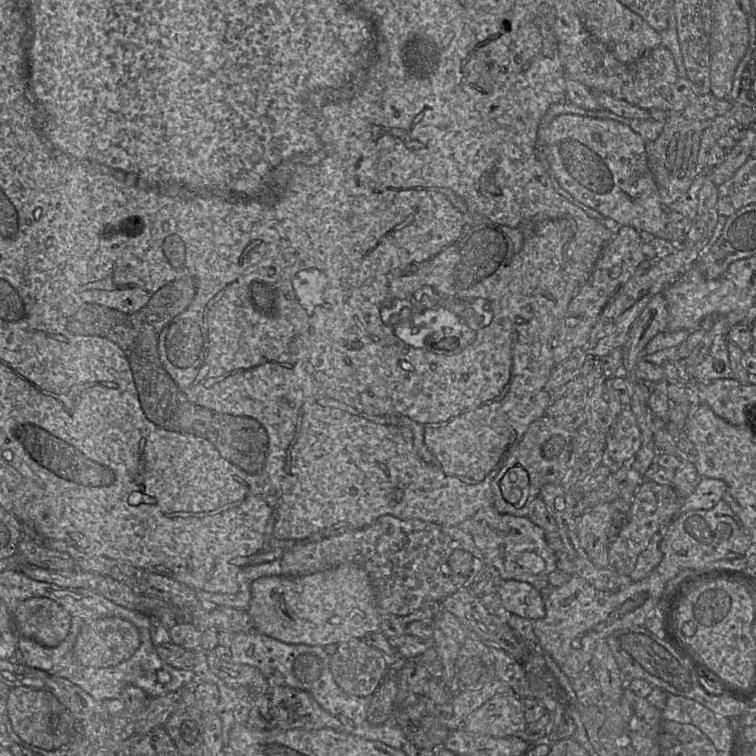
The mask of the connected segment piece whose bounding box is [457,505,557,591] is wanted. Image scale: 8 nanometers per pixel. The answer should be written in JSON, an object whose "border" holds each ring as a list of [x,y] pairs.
{"border":[[[488,505],[457,527],[474,537],[476,545],[484,554],[487,567],[495,567],[503,580],[528,582],[540,591],[550,586],[549,574],[557,570],[557,558],[547,544],[544,529],[528,516],[500,513],[494,505]]]}

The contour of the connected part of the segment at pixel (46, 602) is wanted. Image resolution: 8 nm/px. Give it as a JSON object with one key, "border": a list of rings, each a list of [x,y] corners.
{"border":[[[31,598],[14,611],[14,623],[19,635],[53,648],[69,634],[70,614],[48,598]]]}

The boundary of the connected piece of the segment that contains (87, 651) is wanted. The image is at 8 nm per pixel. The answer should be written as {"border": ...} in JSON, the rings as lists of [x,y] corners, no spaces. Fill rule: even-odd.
{"border":[[[106,617],[85,624],[77,635],[73,654],[84,666],[107,668],[130,659],[140,646],[140,630],[129,621],[118,617]]]}

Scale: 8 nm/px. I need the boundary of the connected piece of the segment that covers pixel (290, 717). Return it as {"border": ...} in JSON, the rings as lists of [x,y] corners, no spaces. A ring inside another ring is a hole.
{"border":[[[272,684],[269,690],[272,701],[273,722],[268,729],[307,731],[330,728],[344,733],[341,721],[324,710],[306,691],[281,684]]]}

